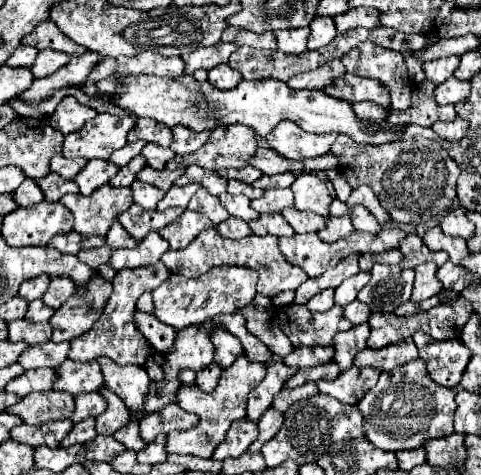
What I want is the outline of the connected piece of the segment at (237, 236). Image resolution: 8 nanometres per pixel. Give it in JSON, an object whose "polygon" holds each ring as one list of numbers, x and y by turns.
{"polygon":[[228,218,224,220,222,224,216,226,216,232,224,238,232,238,232,240,242,240,246,236,250,236,250,226,244,222,244,220,238,220,238,218]]}

